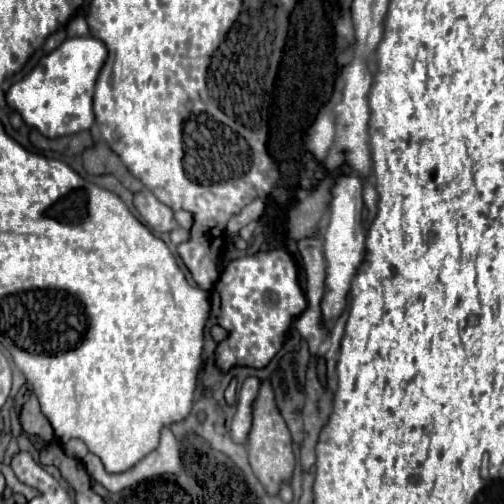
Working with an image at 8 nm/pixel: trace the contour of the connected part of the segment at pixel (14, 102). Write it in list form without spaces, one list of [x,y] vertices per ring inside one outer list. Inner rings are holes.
[[[93,36],[67,38],[53,52],[45,54],[29,74],[25,74],[19,82],[15,82],[7,90],[7,94],[5,94],[7,106],[13,112],[17,112],[27,126],[37,128],[47,138],[59,138],[59,136],[67,136],[67,134],[77,134],[81,130],[89,130],[89,126],[93,124],[95,80],[97,80],[97,74],[99,74],[103,62],[105,62],[105,58],[107,58],[107,48],[101,40],[97,40]]]

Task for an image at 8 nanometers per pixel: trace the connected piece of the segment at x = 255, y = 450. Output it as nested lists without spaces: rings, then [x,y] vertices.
[[[263,380],[261,382],[261,388],[259,388],[259,394],[253,402],[253,424],[251,424],[251,430],[249,430],[249,438],[247,438],[247,454],[249,454],[249,464],[255,472],[255,476],[259,478],[259,482],[265,486],[265,490],[269,494],[277,494],[279,492],[279,484],[283,480],[289,480],[291,478],[291,472],[293,472],[293,464],[295,464],[295,458],[293,458],[293,442],[291,442],[291,434],[289,434],[289,428],[277,408],[277,402],[275,402],[275,392],[273,392],[273,386],[269,380]]]

